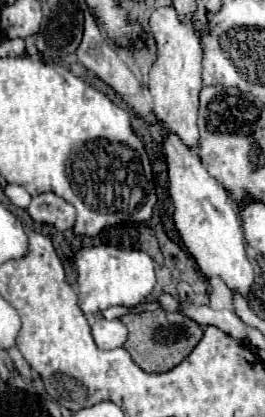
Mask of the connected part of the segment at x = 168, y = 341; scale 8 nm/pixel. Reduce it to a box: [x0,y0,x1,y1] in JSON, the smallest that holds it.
[120,309,202,373]

